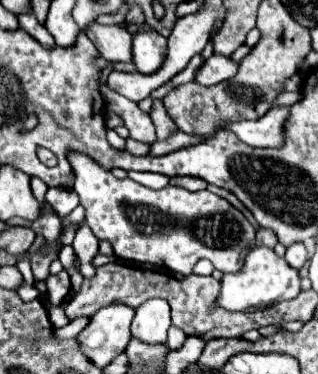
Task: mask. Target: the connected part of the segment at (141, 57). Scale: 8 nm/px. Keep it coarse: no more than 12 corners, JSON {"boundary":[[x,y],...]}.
{"boundary":[[150,27],[132,39],[132,61],[140,73],[156,73],[166,37]]}

